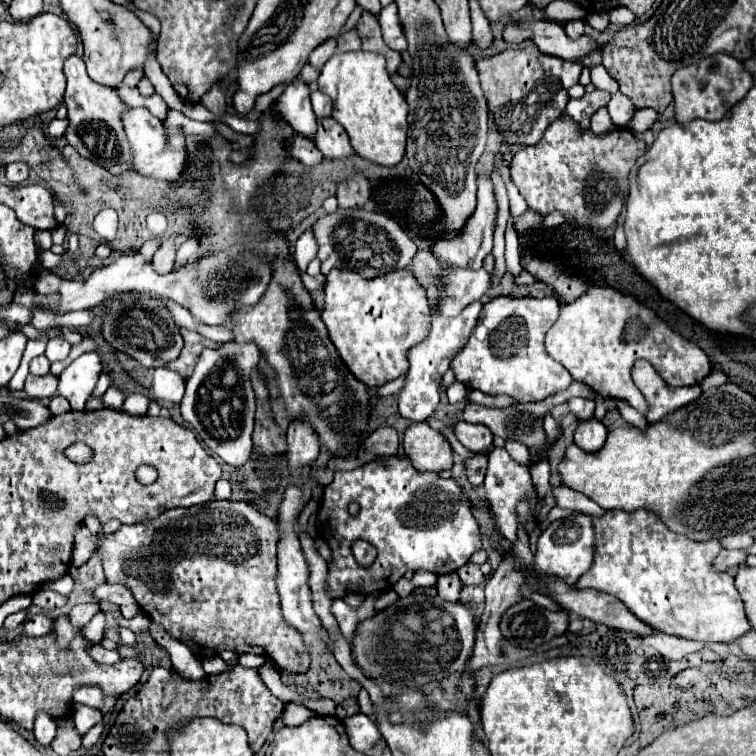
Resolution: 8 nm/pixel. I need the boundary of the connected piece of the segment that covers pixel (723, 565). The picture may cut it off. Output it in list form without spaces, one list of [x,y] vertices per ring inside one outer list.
[[[721,550],[721,554],[717,556],[717,560],[715,560],[715,568],[717,570],[727,570],[729,566],[739,566],[739,564],[743,564],[745,560],[747,560],[747,552],[745,550]]]

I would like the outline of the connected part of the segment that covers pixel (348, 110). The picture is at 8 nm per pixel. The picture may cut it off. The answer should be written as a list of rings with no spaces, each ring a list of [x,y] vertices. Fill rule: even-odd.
[[[339,52],[333,54],[319,74],[319,90],[333,100],[331,118],[349,134],[353,150],[375,164],[393,166],[405,156],[407,140],[407,102],[401,90],[391,82],[385,58],[375,52]]]

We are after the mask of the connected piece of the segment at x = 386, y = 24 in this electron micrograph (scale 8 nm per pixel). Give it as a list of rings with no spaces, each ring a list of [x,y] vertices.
[[[383,8],[379,14],[379,24],[383,30],[385,44],[397,52],[405,52],[407,50],[407,38],[405,38],[405,30],[403,30],[403,24],[401,24],[395,8]]]

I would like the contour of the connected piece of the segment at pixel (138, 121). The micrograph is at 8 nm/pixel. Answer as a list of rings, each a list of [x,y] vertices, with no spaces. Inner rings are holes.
[[[131,108],[121,114],[121,122],[131,146],[131,166],[135,174],[155,178],[155,180],[177,180],[185,166],[185,138],[177,138],[177,142],[165,140],[165,130],[161,128],[161,120],[157,120],[145,108]]]

